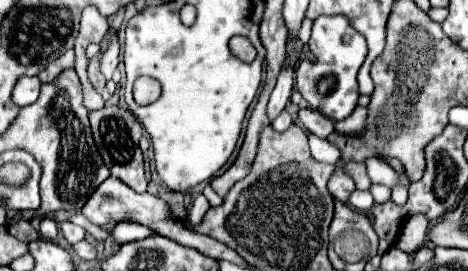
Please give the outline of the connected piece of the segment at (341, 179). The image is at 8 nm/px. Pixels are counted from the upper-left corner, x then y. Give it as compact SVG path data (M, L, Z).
M337 162L335 172L333 172L331 180L329 180L329 192L331 192L331 196L337 198L337 200L347 202L353 190L355 190L355 182L353 182L353 178L345 172L345 162Z

